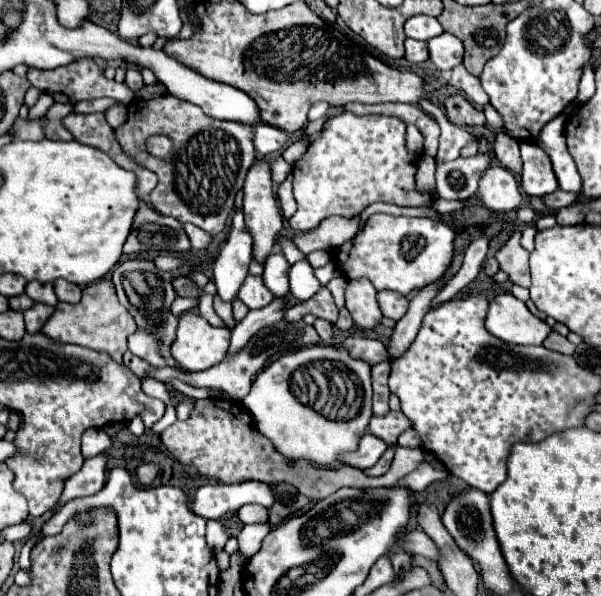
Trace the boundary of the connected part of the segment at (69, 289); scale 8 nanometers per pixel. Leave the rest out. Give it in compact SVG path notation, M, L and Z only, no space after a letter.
M65 279L55 281L55 293L57 293L57 299L65 301L65 303L79 303L81 301L81 287L77 287Z

